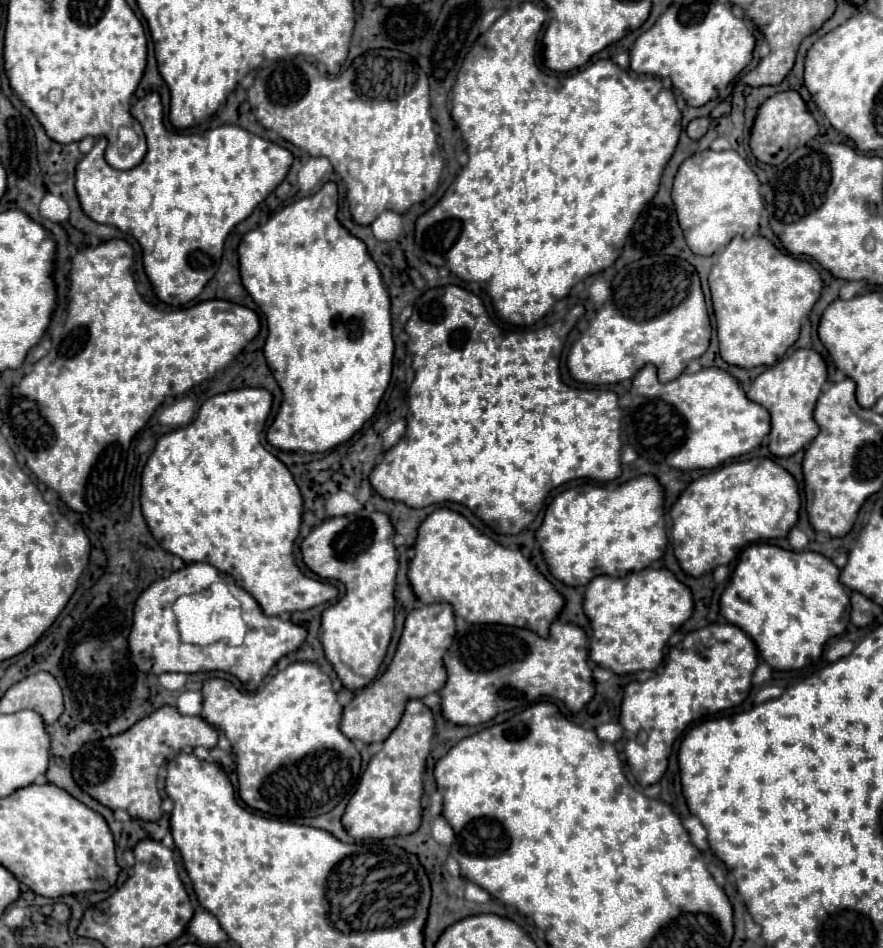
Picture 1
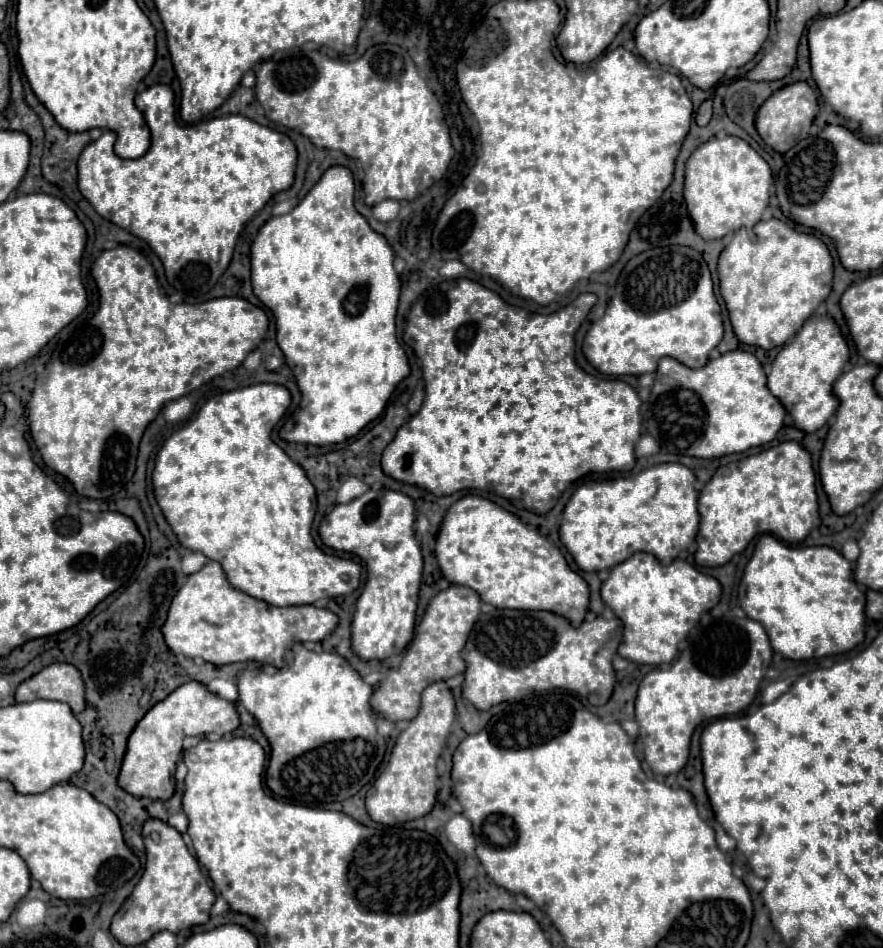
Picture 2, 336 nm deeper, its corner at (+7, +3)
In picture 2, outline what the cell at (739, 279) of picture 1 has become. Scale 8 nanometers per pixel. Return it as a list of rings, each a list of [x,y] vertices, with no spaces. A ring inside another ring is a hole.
[[[770,218],[766,222],[758,222],[752,230],[740,228],[734,234],[732,242],[720,254],[718,276],[720,294],[728,306],[732,328],[738,340],[760,346],[764,350],[772,350],[786,344],[802,328],[806,318],[810,318],[816,308],[828,298],[832,290],[834,262],[820,238],[816,238],[814,234],[798,232],[778,218]]]

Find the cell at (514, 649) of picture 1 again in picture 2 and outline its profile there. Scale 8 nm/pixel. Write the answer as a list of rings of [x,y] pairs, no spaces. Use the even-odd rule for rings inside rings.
[[[490,604],[482,606],[482,616],[478,618],[464,650],[462,658],[468,668],[464,672],[462,696],[472,702],[478,710],[488,710],[500,702],[528,696],[532,692],[566,688],[588,698],[590,704],[606,704],[612,696],[616,674],[612,668],[612,658],[622,642],[622,622],[618,618],[606,620],[600,615],[592,620],[582,622],[574,628],[570,620],[546,610],[498,610]]]

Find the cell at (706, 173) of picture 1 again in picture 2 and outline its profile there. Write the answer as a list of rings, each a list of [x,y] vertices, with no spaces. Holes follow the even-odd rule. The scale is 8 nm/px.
[[[724,136],[704,142],[686,162],[684,200],[696,232],[704,240],[716,240],[742,226],[754,226],[770,200],[772,170],[768,162],[742,138]]]

